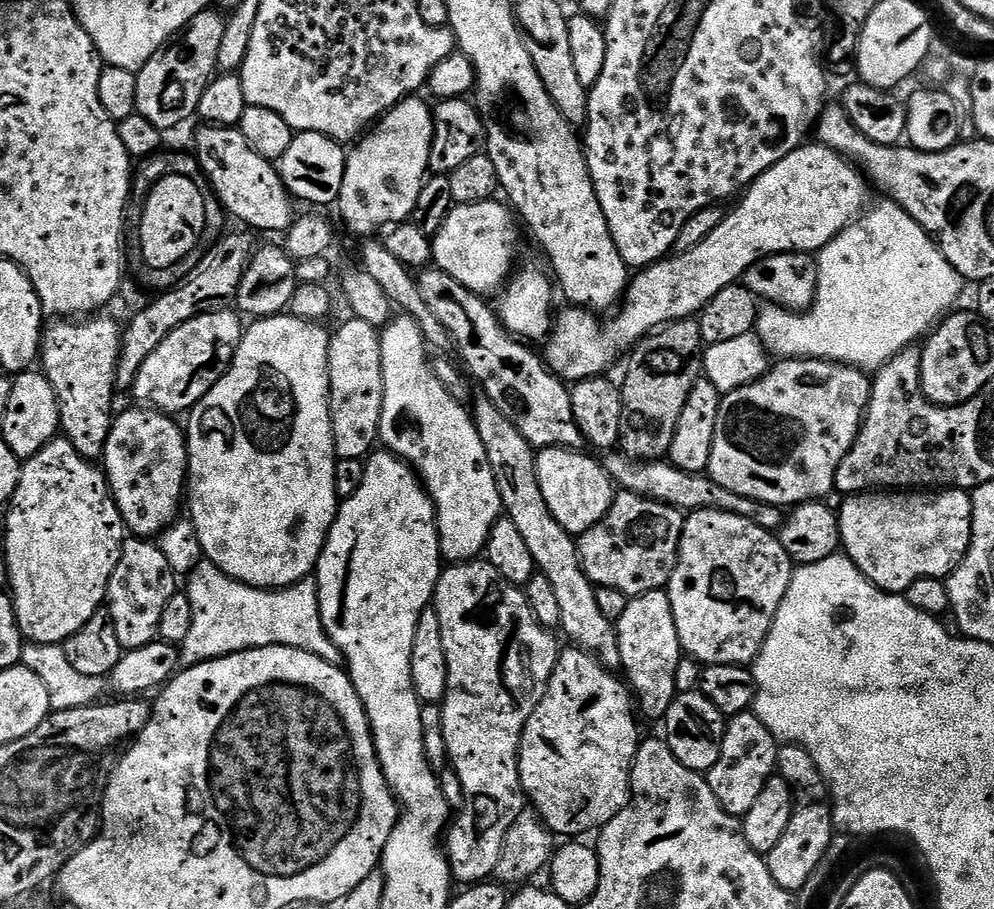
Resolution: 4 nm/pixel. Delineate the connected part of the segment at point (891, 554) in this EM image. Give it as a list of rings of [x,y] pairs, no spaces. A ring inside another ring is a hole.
[[[949,488],[947,490],[912,490],[909,492],[904,490],[873,490],[849,495],[845,500],[848,501],[841,508],[838,508],[840,542],[843,555],[854,562],[854,566],[866,579],[884,592],[903,594],[918,578],[934,578],[935,580],[939,580],[947,577],[949,574],[955,572],[956,565],[968,553],[968,547],[972,541],[972,498],[967,491],[959,488]]]

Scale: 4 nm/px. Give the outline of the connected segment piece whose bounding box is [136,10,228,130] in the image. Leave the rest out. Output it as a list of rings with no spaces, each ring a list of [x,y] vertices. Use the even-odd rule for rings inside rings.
[[[216,10],[199,12],[184,27],[183,32],[169,40],[163,50],[154,53],[150,62],[146,62],[146,66],[142,66],[136,73],[136,112],[150,122],[154,122],[154,126],[168,130],[196,116],[198,102],[202,102],[202,94],[206,94],[206,86],[218,72],[218,50],[222,47],[222,34],[226,34],[228,25],[228,20],[220,17],[219,14],[221,15]]]

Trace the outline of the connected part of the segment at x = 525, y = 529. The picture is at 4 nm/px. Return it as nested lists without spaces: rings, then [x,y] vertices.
[[[480,398],[474,407],[474,419],[478,438],[482,438],[482,446],[486,446],[486,458],[490,458],[490,470],[494,470],[494,482],[498,486],[498,494],[502,498],[503,515],[522,533],[526,546],[534,557],[537,569],[554,586],[554,594],[560,603],[562,622],[561,633],[569,636],[575,647],[593,656],[603,668],[616,670],[620,668],[618,654],[618,634],[616,625],[598,606],[596,585],[586,578],[582,570],[580,555],[576,549],[576,540],[550,514],[550,506],[546,506],[546,498],[542,498],[542,486],[538,486],[538,470],[536,469],[537,449],[532,447],[522,434],[518,434],[518,426],[506,418],[487,398]]]

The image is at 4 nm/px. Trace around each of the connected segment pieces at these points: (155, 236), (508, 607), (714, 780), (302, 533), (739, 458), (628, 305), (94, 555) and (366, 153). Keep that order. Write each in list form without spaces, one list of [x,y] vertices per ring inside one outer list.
[[[164,174],[157,180],[140,216],[140,252],[149,269],[172,270],[199,246],[210,213],[198,186],[187,174]]]
[[[484,558],[456,562],[445,567],[440,573],[440,581],[436,583],[434,607],[438,614],[438,622],[442,626],[442,650],[446,650],[446,670],[448,671],[448,689],[442,701],[444,713],[442,726],[444,727],[450,767],[458,774],[458,782],[462,782],[462,790],[464,791],[464,802],[459,805],[457,811],[460,813],[457,816],[455,813],[446,832],[446,855],[448,864],[452,867],[453,881],[460,883],[461,880],[461,885],[471,886],[487,881],[495,873],[498,860],[502,858],[502,846],[506,842],[506,834],[510,830],[510,826],[514,826],[518,814],[526,811],[526,797],[520,781],[520,735],[530,714],[534,714],[538,702],[548,689],[550,674],[554,670],[556,659],[560,657],[562,648],[561,645],[556,645],[556,640],[552,637],[555,635],[549,629],[542,627],[538,618],[534,618],[534,610],[530,610],[530,602],[524,596],[523,587],[506,582],[506,578],[502,578],[502,574],[498,574],[498,570],[494,570],[494,566],[490,566],[487,559]]]
[[[749,710],[731,717],[724,725],[722,738],[722,754],[718,754],[718,762],[706,774],[710,790],[714,790],[714,798],[734,817],[742,818],[754,806],[758,794],[762,794],[762,786],[776,772],[776,749],[778,741],[766,726],[757,718],[755,711]]]
[[[281,314],[278,316],[265,316],[249,323],[244,329],[244,337],[240,340],[238,350],[234,354],[231,366],[228,367],[228,373],[217,382],[215,386],[206,394],[187,413],[186,419],[186,439],[188,442],[188,483],[186,485],[186,512],[190,517],[194,530],[198,530],[198,542],[202,542],[204,559],[216,564],[218,570],[224,571],[230,579],[234,579],[242,584],[248,584],[250,587],[263,589],[286,588],[302,579],[313,575],[316,563],[320,560],[320,555],[324,549],[325,542],[328,541],[328,532],[336,520],[336,509],[338,507],[338,497],[334,490],[334,470],[336,469],[336,451],[334,450],[334,434],[332,433],[332,419],[330,418],[330,378],[328,377],[328,341],[330,339],[329,329],[324,329],[325,325],[320,322],[303,320],[291,314]]]
[[[780,360],[769,367],[761,380],[727,393],[720,401],[718,426],[708,472],[726,490],[781,506],[823,501],[833,495],[842,458],[854,446],[856,435],[868,411],[872,380],[862,368],[838,364],[835,360]]]
[[[819,142],[805,143],[803,146],[796,148],[786,158],[782,158],[782,162],[778,162],[774,166],[770,166],[770,170],[763,172],[753,184],[749,184],[746,191],[739,197],[740,205],[737,206],[733,212],[729,211],[725,215],[724,221],[719,224],[715,230],[711,232],[706,238],[702,238],[702,242],[698,242],[698,246],[694,246],[694,250],[686,250],[685,252],[676,252],[669,255],[667,258],[657,260],[648,268],[641,268],[631,277],[628,285],[628,291],[622,297],[622,303],[619,305],[616,317],[605,326],[597,313],[579,306],[565,307],[565,312],[555,317],[552,331],[547,337],[546,345],[548,344],[548,356],[546,355],[546,363],[548,368],[555,376],[560,377],[565,382],[575,382],[578,380],[585,380],[591,376],[605,375],[609,370],[608,367],[619,358],[623,357],[633,346],[640,343],[645,336],[650,332],[656,331],[658,328],[663,328],[665,324],[673,324],[675,320],[687,320],[695,317],[701,308],[706,306],[706,302],[710,302],[710,298],[714,298],[714,294],[718,294],[718,290],[726,290],[726,286],[737,283],[743,277],[746,270],[750,270],[750,266],[759,264],[761,260],[765,260],[767,256],[777,256],[778,254],[786,254],[787,252],[807,252],[809,254],[819,253],[820,249],[825,248],[831,240],[838,235],[843,228],[847,228],[853,220],[857,219],[869,207],[868,188],[870,184],[862,175],[859,168],[852,163],[851,160],[846,160],[844,157],[838,155],[834,150],[830,150],[826,145]]]
[[[57,438],[50,441],[38,454],[27,457],[23,461],[23,465],[24,469],[22,470],[22,478],[18,482],[18,490],[14,490],[12,499],[7,505],[8,517],[4,520],[2,554],[6,558],[6,566],[8,567],[7,587],[10,589],[14,610],[18,614],[18,626],[22,630],[25,641],[30,644],[63,645],[64,641],[70,639],[74,634],[78,634],[78,630],[82,630],[82,626],[86,626],[86,622],[90,622],[90,618],[94,618],[96,612],[105,607],[108,599],[110,574],[114,574],[114,570],[118,566],[118,558],[122,558],[122,546],[126,539],[124,519],[114,502],[112,491],[108,485],[108,477],[105,476],[103,467],[97,466],[91,460],[82,458],[74,450],[74,446],[70,446],[68,440]]]
[[[409,98],[394,105],[355,145],[357,148],[347,153],[338,209],[340,208],[340,216],[344,219],[345,226],[356,236],[372,238],[379,233],[376,232],[379,228],[387,229],[389,226],[405,223],[411,217],[414,206],[418,202],[418,194],[429,175],[428,159],[432,145],[433,109],[427,108],[422,101],[416,99],[420,98]]]

